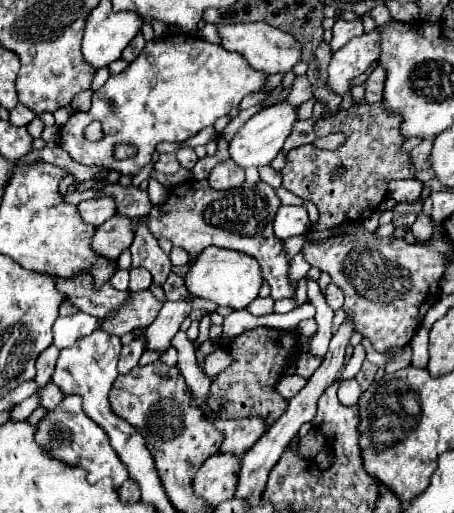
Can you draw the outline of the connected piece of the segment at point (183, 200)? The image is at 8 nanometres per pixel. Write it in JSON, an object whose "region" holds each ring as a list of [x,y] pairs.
{"region":[[[192,179],[172,189],[168,199],[160,205],[152,205],[152,211],[146,217],[132,219],[132,231],[136,231],[140,223],[146,223],[156,239],[168,239],[174,247],[186,249],[192,255],[192,261],[204,247],[210,245],[246,253],[258,261],[262,277],[270,283],[272,299],[294,297],[296,291],[288,281],[288,261],[284,257],[284,247],[272,231],[272,221],[280,207],[280,199],[276,197],[274,189],[260,181],[258,185],[244,183],[238,189],[216,191],[210,189],[206,180]]]}

